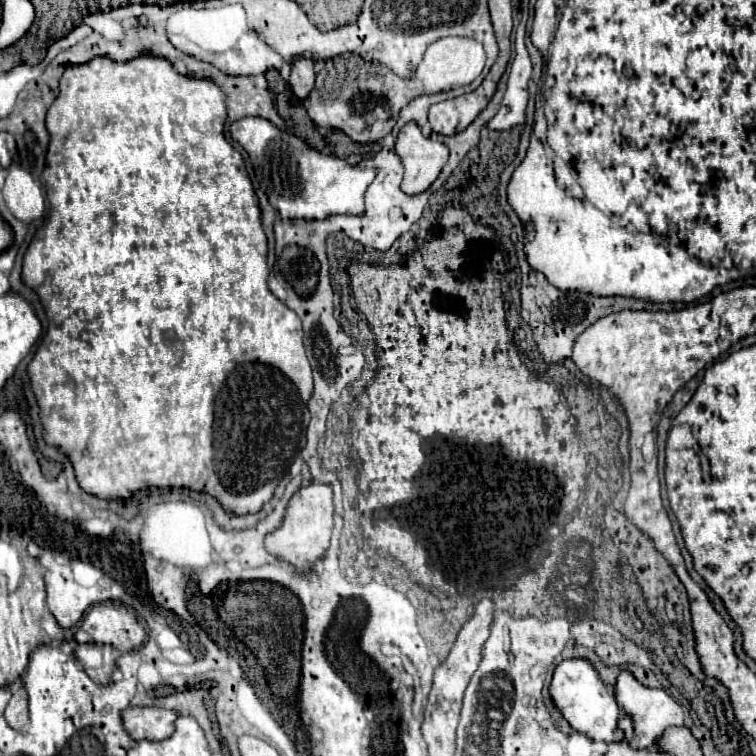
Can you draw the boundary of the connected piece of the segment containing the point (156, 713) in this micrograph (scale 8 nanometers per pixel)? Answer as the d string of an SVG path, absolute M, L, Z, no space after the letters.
M130 706L124 710L122 720L124 728L134 740L164 740L174 734L178 716L180 714L176 714L174 710L164 710L156 706Z

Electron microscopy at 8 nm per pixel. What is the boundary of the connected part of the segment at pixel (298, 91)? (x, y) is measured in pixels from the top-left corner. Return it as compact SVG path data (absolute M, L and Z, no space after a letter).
M302 58L302 62L304 66L298 66L298 60L294 62L292 74L290 74L290 86L298 98L306 100L316 82L316 70L314 70L316 62L312 58Z

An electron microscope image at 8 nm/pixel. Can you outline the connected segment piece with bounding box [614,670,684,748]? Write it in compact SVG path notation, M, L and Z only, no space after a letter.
M628 670L620 672L614 692L616 692L616 700L624 708L624 712L634 718L634 738L630 740L632 748L650 748L652 744L656 744L660 740L662 732L668 726L682 726L682 718L684 718L682 706L666 690L644 686L640 680L636 680L636 676L632 672L628 672Z

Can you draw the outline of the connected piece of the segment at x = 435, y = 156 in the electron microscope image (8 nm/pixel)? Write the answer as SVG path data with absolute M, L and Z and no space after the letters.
M416 122L402 126L396 138L396 154L406 168L402 190L406 194L420 194L430 188L448 162L448 146L436 138L426 138Z

